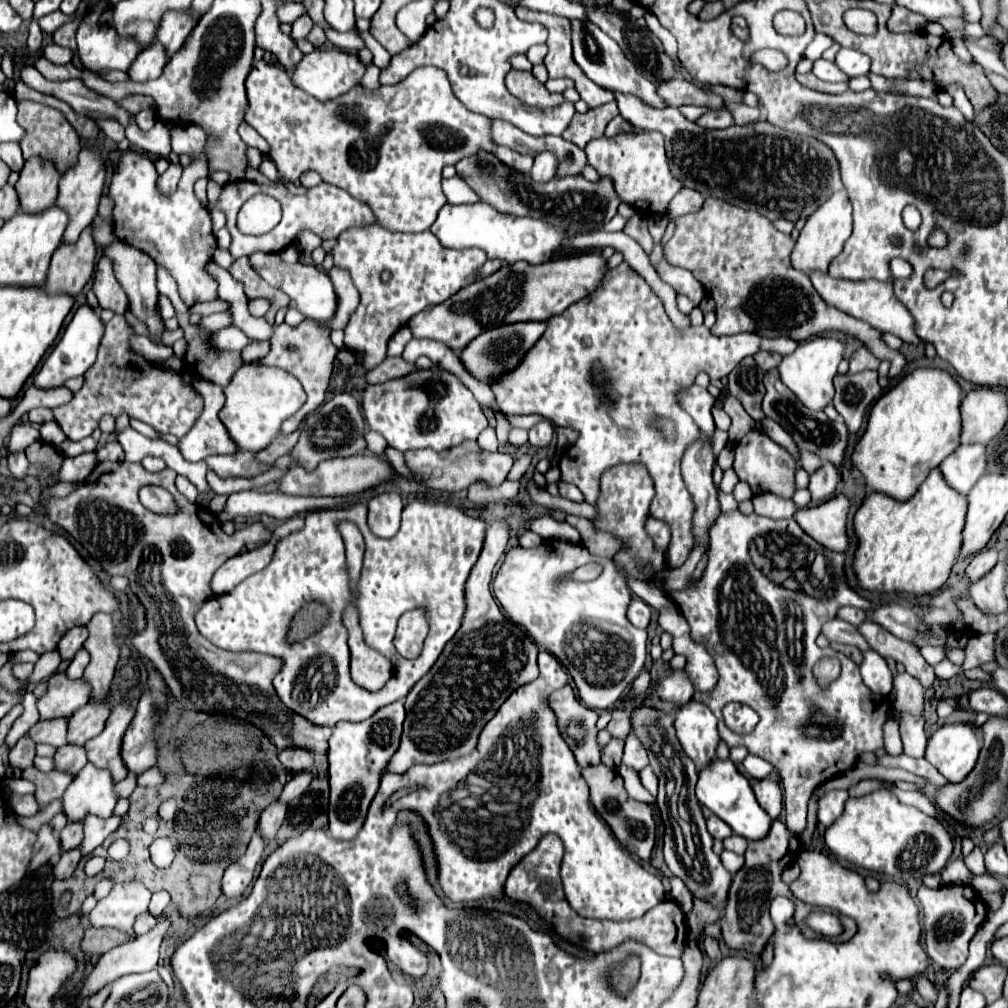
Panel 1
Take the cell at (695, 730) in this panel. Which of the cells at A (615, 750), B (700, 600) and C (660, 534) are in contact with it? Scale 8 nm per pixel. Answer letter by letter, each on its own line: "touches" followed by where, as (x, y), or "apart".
A: apart
B: touches (711, 712)
C: apart

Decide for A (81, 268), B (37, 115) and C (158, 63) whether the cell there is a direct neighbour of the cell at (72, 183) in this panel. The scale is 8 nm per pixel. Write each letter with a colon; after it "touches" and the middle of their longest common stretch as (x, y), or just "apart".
A: touches (76, 239)
B: touches (75, 161)
C: apart

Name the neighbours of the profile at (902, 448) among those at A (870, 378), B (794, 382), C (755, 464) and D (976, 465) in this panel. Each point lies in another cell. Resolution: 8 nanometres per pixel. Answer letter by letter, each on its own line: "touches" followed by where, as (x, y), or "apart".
A: touches (876, 400)
B: apart
C: apart
D: touches (947, 456)

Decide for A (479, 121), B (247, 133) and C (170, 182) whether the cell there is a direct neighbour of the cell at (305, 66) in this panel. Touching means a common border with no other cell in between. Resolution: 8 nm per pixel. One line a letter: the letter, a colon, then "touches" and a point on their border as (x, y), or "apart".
A: touches (314, 96)
B: apart
C: apart

